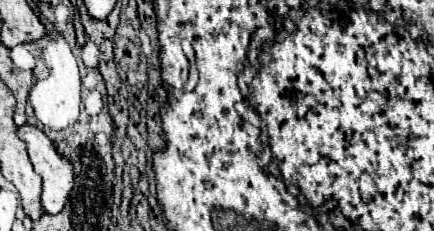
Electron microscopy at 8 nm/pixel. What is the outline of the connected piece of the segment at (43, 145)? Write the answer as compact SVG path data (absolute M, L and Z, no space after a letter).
M36 125L18 127L18 137L26 143L34 171L42 177L42 209L50 215L60 213L74 187L72 163L54 149L52 141Z

